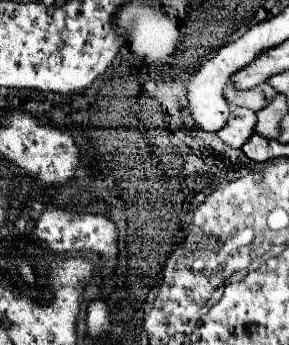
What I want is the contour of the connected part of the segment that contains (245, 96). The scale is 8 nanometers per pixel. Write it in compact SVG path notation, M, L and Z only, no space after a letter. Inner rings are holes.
M227 85L223 89L223 95L225 95L229 105L247 107L251 111L259 111L259 109L263 109L269 103L267 99L263 99L263 91L259 87L253 87L249 91L239 91L239 89L233 89L231 85Z

